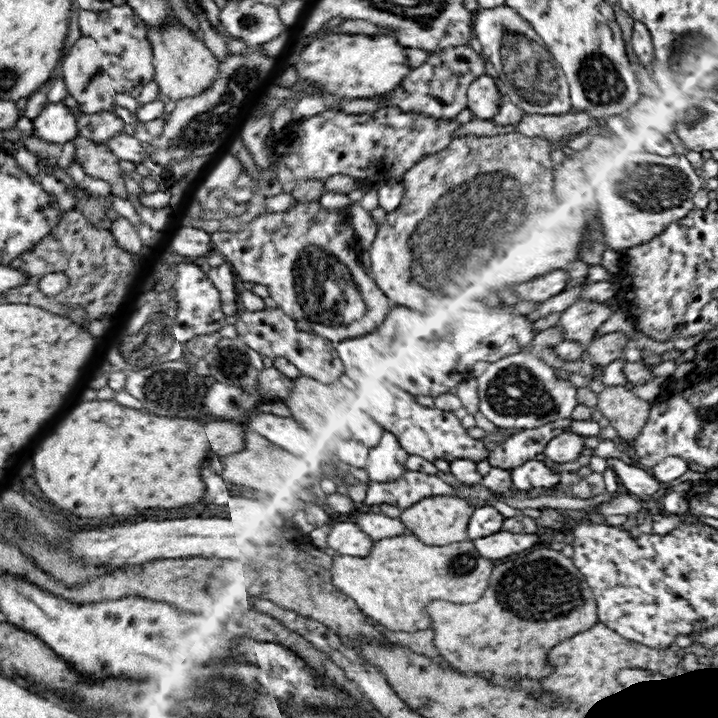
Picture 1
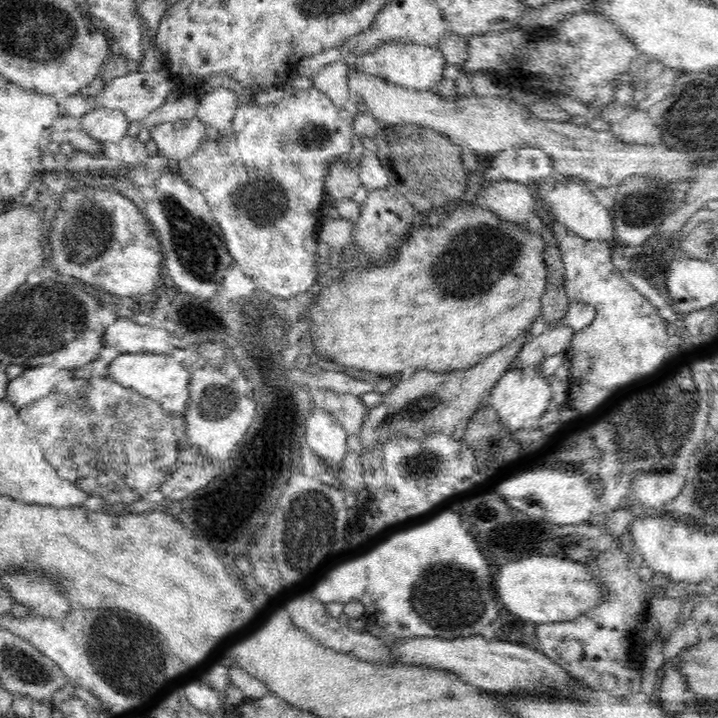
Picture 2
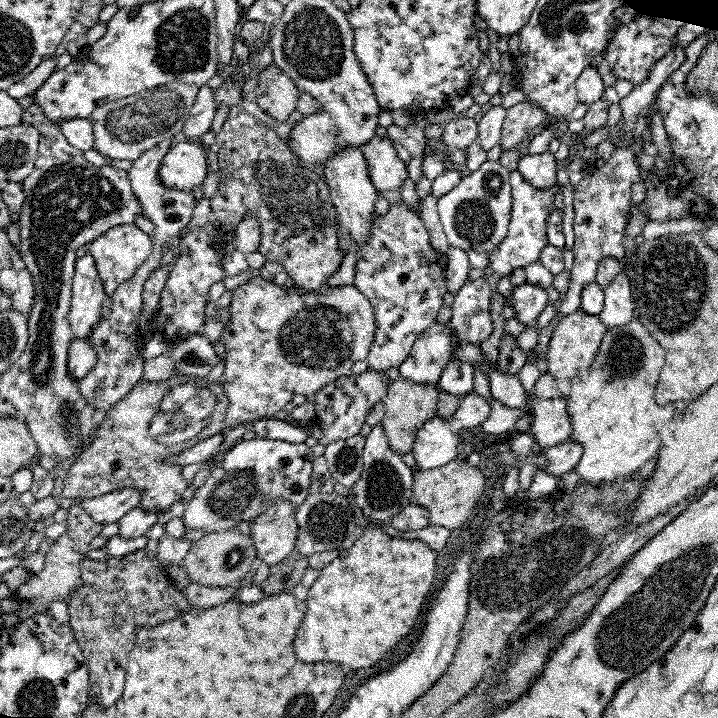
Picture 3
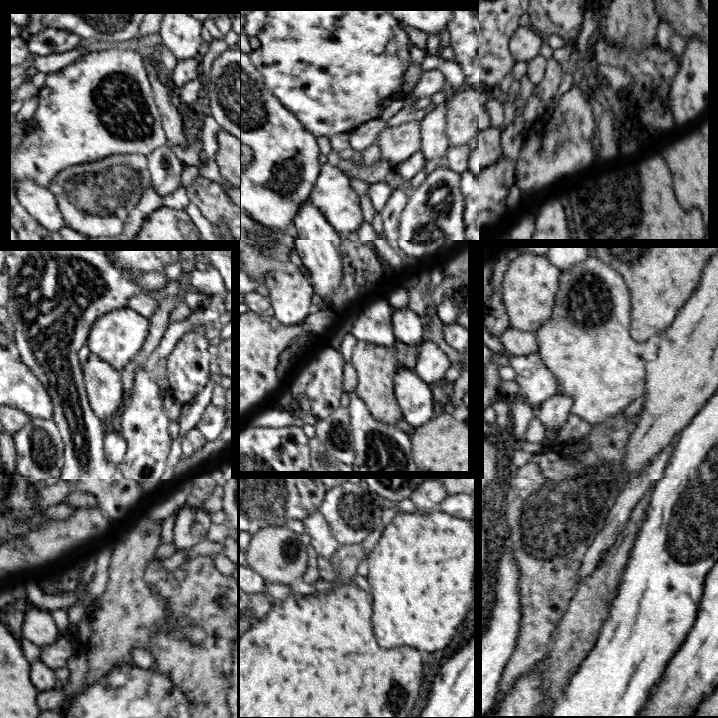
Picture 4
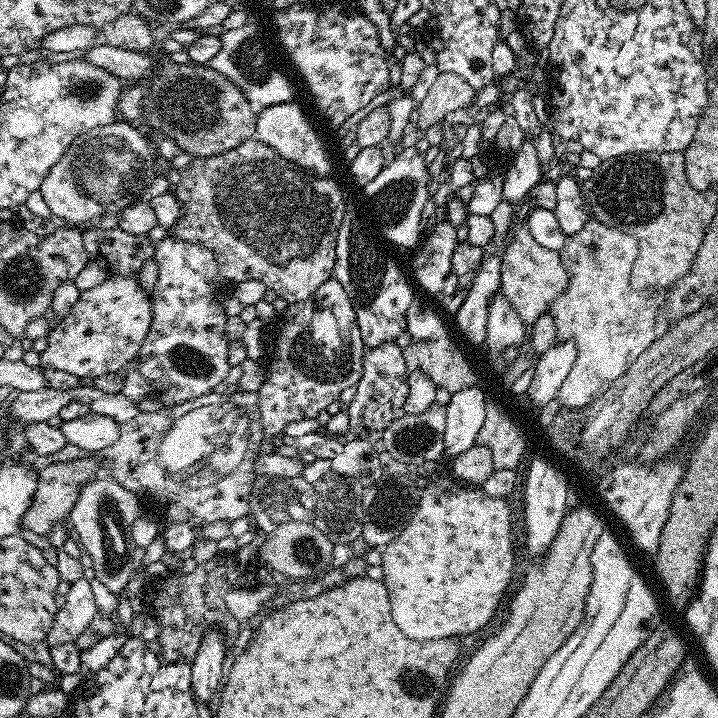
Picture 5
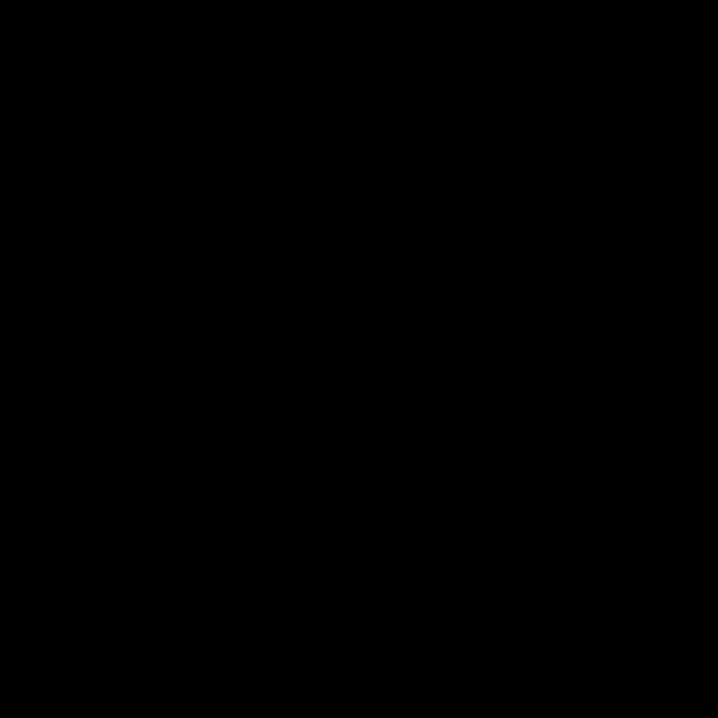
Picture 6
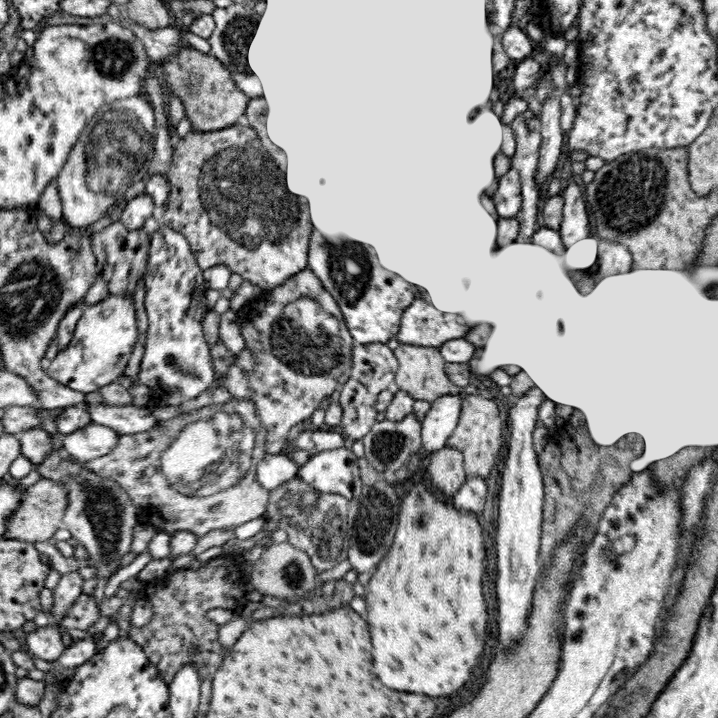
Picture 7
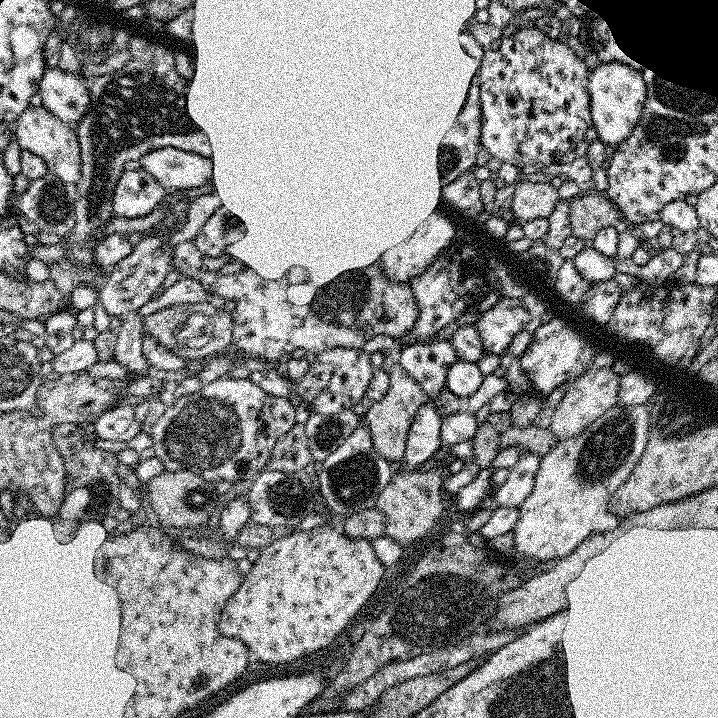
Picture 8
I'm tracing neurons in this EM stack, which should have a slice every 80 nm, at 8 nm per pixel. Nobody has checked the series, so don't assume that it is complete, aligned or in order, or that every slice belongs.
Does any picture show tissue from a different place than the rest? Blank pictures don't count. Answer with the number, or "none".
2

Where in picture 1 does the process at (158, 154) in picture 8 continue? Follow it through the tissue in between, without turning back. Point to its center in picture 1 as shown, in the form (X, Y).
(357, 67)

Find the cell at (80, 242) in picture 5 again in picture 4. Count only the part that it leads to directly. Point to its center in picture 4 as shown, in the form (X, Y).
(57, 290)

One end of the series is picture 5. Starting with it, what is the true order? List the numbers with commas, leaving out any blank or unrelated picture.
5, 7, 1, 3, 4, 8

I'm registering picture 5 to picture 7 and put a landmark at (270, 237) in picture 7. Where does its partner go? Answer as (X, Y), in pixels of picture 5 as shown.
(303, 254)

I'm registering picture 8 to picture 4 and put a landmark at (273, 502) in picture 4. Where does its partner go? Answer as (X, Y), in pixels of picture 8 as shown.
(211, 447)

